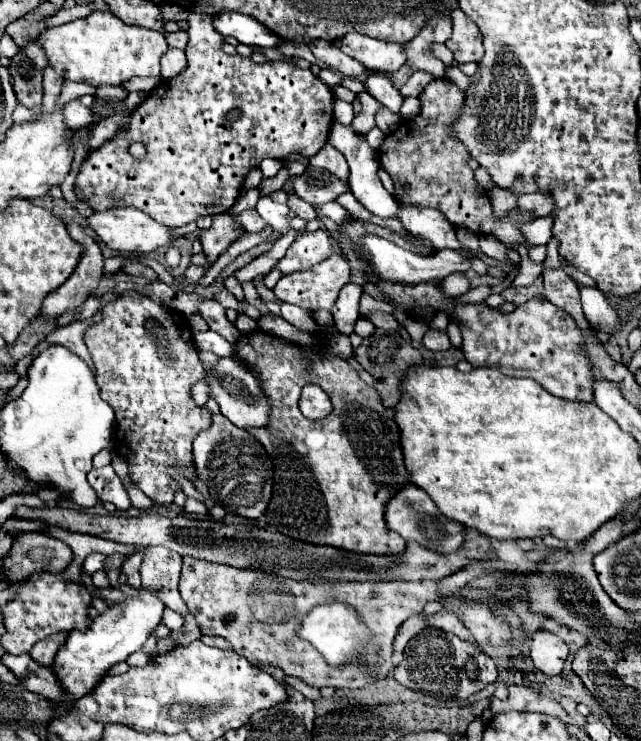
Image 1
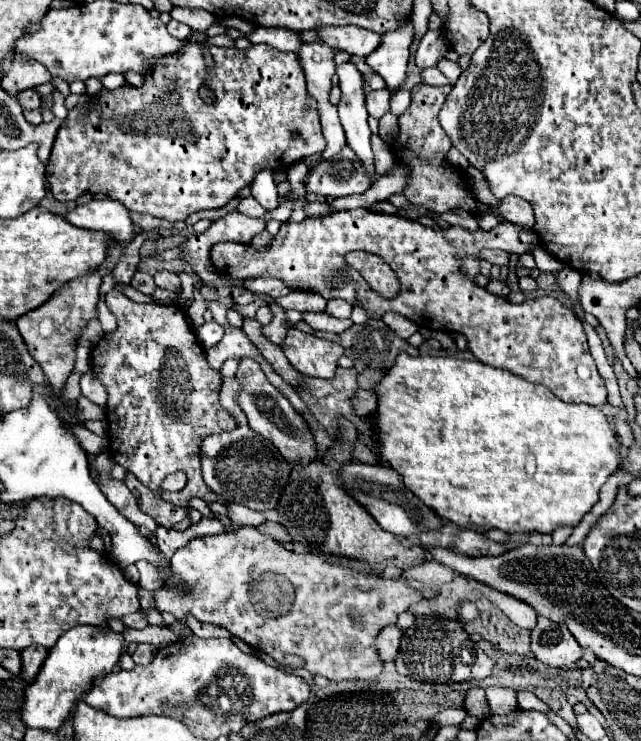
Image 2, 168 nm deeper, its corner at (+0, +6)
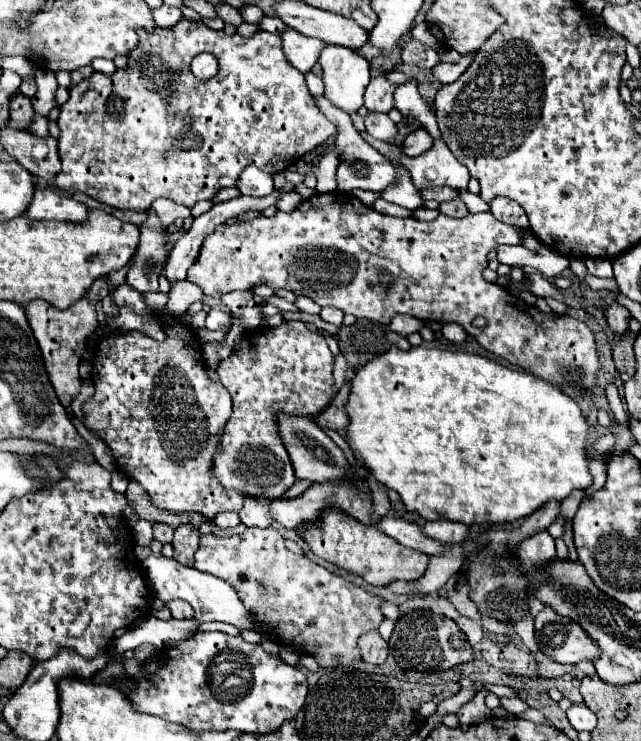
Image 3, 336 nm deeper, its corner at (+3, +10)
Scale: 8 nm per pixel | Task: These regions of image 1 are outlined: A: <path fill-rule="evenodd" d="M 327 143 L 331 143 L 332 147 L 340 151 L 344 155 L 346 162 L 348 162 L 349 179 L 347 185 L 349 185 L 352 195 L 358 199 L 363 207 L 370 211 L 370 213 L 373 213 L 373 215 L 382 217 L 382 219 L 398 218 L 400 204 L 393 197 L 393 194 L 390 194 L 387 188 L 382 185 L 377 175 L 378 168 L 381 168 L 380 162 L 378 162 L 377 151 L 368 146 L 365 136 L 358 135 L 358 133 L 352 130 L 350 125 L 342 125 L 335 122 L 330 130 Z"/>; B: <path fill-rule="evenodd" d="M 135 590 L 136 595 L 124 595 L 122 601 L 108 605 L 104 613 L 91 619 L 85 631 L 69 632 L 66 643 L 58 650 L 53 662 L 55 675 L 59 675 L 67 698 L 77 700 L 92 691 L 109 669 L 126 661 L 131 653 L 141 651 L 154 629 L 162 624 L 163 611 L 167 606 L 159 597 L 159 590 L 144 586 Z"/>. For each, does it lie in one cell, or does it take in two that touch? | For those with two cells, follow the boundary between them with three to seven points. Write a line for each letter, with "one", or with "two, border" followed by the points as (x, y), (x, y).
A: one
B: one

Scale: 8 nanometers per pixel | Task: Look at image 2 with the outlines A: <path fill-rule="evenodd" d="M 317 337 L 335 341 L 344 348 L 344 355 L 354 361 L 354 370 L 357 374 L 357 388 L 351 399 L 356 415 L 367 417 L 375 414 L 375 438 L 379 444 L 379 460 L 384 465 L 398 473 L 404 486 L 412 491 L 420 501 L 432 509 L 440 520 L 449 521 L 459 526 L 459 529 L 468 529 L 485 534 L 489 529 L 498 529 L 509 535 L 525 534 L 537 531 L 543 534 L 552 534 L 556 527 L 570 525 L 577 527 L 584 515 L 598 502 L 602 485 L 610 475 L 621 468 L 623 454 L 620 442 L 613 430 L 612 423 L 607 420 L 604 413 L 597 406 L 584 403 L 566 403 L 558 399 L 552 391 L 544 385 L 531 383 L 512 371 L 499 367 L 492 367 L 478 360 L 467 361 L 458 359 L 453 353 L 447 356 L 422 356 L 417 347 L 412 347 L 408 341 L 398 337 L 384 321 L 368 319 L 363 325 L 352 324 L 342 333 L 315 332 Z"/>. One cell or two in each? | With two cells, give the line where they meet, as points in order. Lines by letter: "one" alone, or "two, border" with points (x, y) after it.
A: two, border (418, 354), (402, 351), (396, 357), (394, 364), (374, 387), (377, 399), (374, 412)

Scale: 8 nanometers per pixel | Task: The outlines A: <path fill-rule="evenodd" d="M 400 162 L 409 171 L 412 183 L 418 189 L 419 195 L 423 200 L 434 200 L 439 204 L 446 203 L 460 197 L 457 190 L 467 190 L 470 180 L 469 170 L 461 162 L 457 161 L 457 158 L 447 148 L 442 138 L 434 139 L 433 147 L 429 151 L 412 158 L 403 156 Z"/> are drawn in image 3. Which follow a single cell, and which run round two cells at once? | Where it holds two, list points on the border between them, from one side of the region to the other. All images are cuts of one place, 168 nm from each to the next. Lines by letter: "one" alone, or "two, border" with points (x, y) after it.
A: two, border (418, 190), (423, 187), (443, 185), (450, 186), (456, 190)

